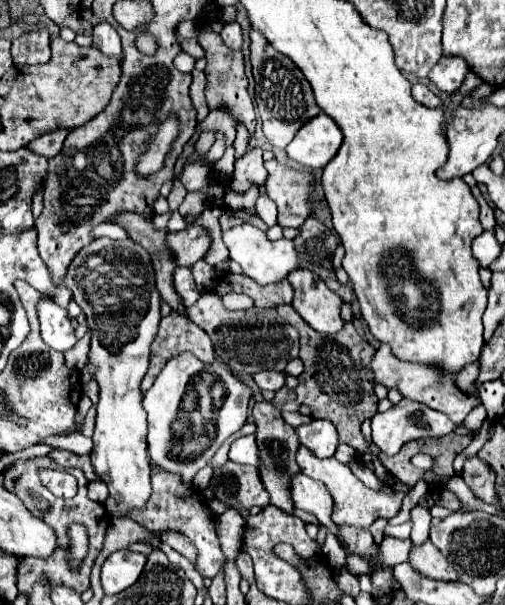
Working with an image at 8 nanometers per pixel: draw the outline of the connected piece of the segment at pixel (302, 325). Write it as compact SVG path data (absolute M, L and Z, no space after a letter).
M280 305L276 307L278 315L296 327L300 333L300 359L304 361L304 371L298 375L298 387L296 399L300 405L306 405L312 409L312 419L328 419L334 421L334 427L338 429L340 441L350 443L358 455L364 455L362 461L370 461L368 457L368 443L364 441L364 435L360 431L360 425L364 419L376 415L376 395L372 391L374 387L374 375L368 371L362 359L362 351L368 345L358 333L352 323L344 323L344 327L334 333L334 337L326 337L318 331L314 331L296 311L292 305Z

